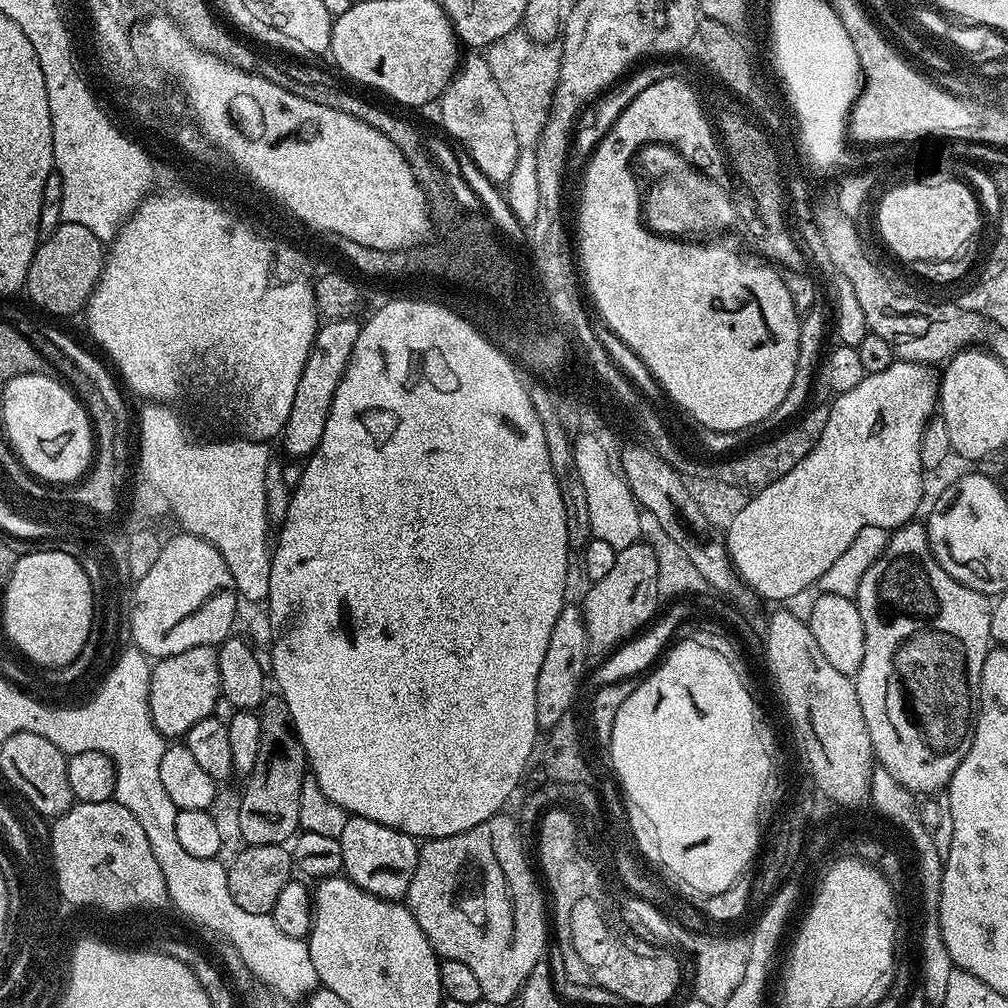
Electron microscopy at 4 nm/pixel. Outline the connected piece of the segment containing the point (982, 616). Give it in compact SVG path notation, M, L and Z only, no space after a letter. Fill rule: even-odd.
M909 522L904 527L895 529L889 535L888 544L882 550L876 563L869 566L869 569L862 574L861 584L856 590L854 599L858 606L858 614L862 614L862 622L866 630L866 654L862 658L862 666L855 674L854 683L858 702L862 706L862 718L866 718L866 730L870 730L872 751L879 767L890 770L890 774L894 774L894 778L898 778L898 782L902 782L902 786L906 786L911 792L917 794L943 793L947 789L954 770L958 770L958 762L962 762L962 758L966 758L972 745L972 732L976 729L976 713L980 699L982 666L986 662L986 654L993 643L990 634L993 601L978 590L970 590L966 586L962 586L962 582L950 578L950 574L946 574L946 570L942 570L942 566L938 566L938 562L930 550L925 525L916 523Z

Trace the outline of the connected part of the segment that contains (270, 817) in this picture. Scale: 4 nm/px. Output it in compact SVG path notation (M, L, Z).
M265 695L258 709L258 715L262 722L262 746L258 746L258 758L254 762L254 770L246 778L245 784L248 785L244 788L240 809L236 812L236 828L240 831L245 845L287 845L300 828L298 810L302 782L306 779L304 747L296 736L290 706L286 706L283 696Z

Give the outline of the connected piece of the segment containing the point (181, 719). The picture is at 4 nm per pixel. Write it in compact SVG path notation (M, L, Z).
M194 646L194 650L182 650L182 654L165 656L152 664L148 705L154 726L166 738L182 738L202 718L213 715L215 703L220 698L220 675L218 674L218 651L213 646Z

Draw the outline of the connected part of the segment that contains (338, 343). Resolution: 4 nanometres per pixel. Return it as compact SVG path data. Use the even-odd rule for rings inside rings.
M356 318L347 320L329 320L316 329L306 366L302 366L302 378L298 378L298 390L290 406L290 414L284 423L282 441L284 448L292 456L307 458L322 442L322 433L326 430L326 418L330 418L330 406L338 390L338 382L346 374L346 366L354 354L354 342L358 342L361 321Z

